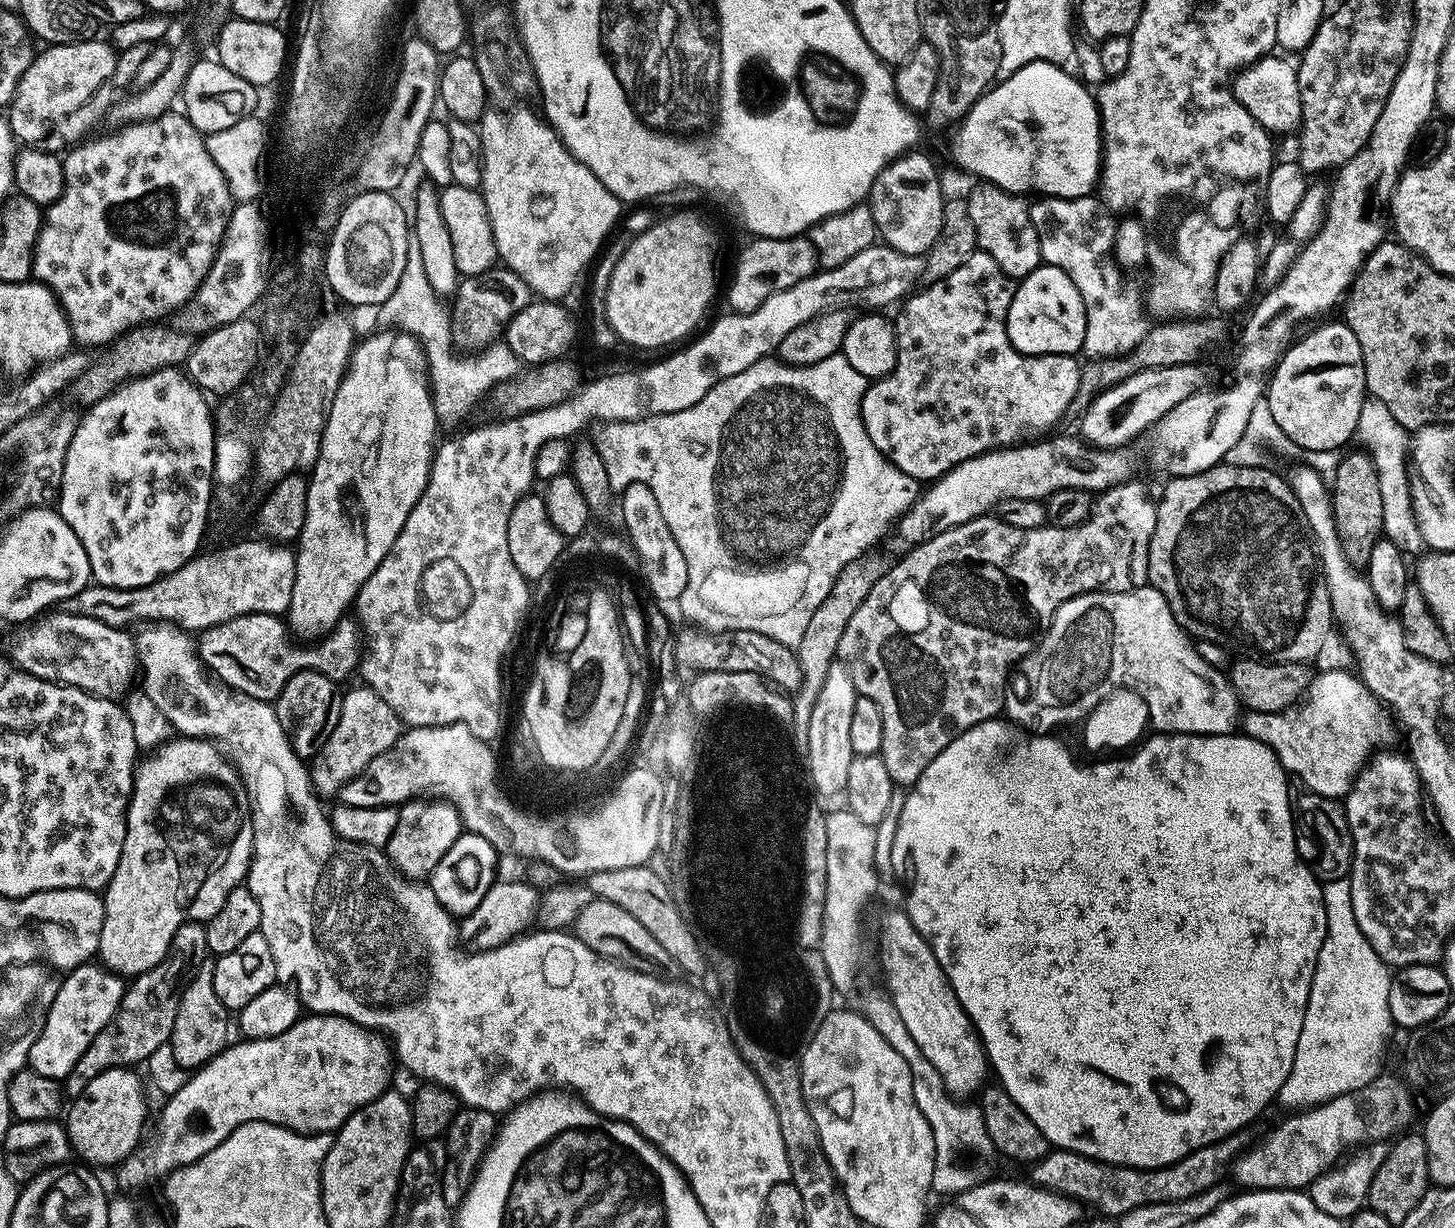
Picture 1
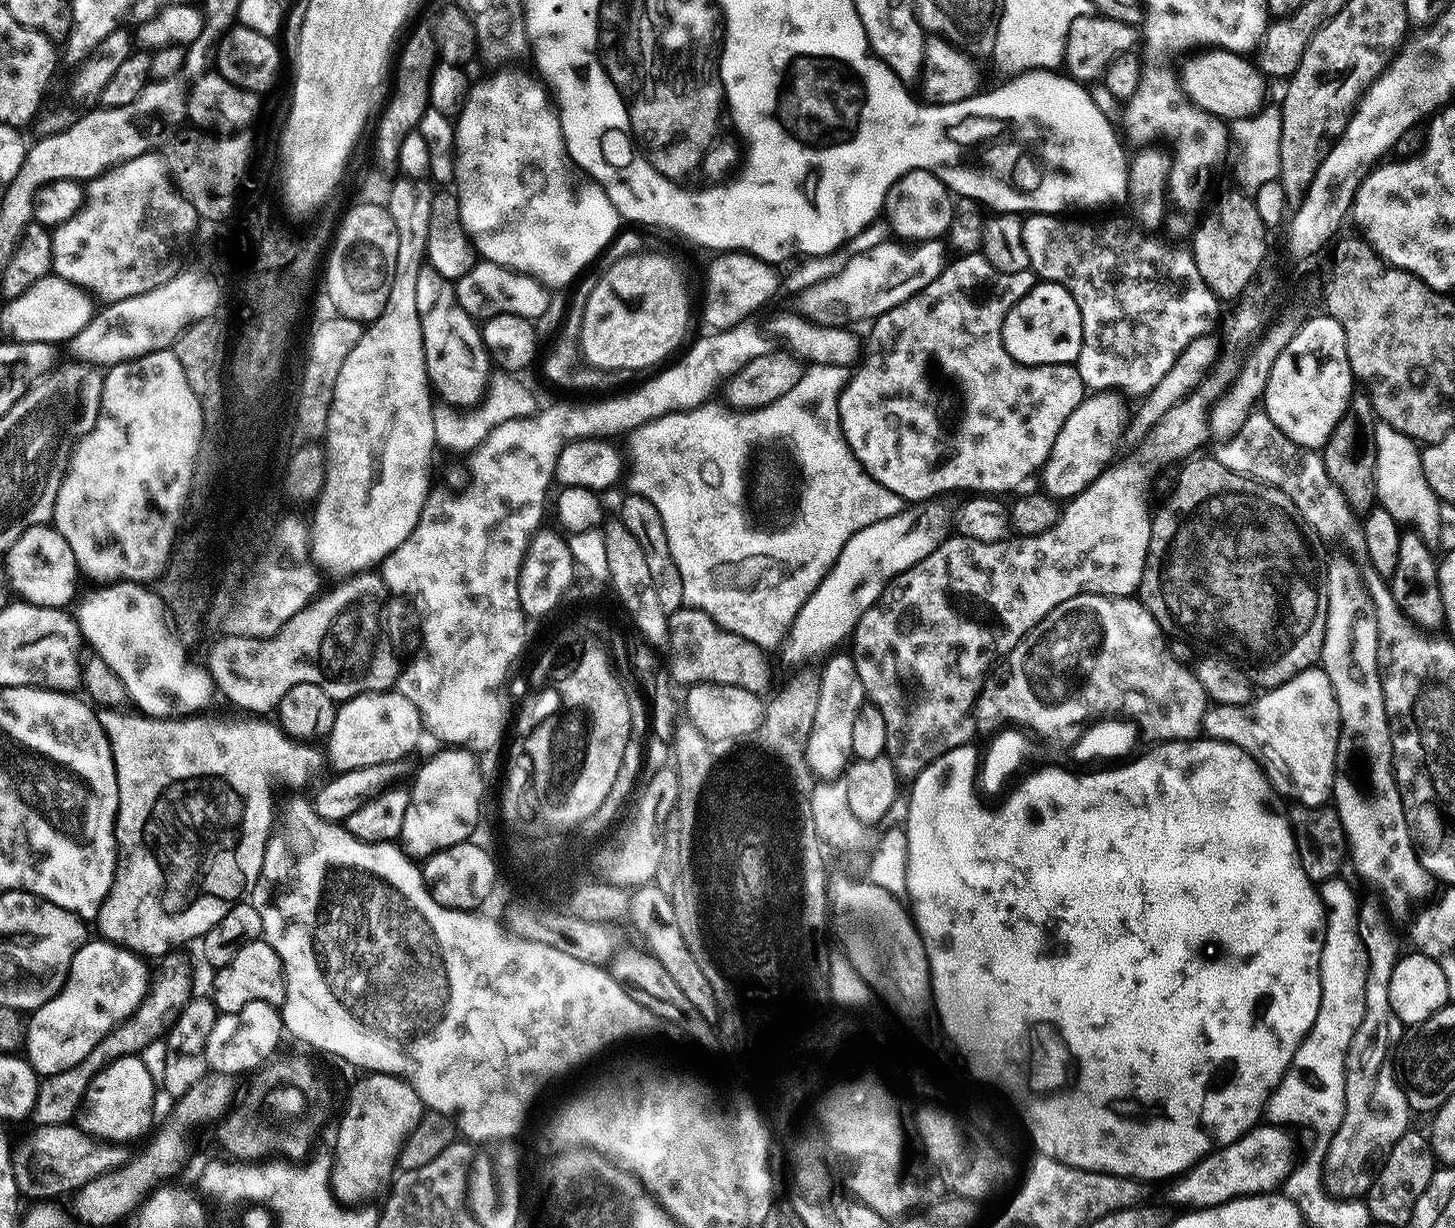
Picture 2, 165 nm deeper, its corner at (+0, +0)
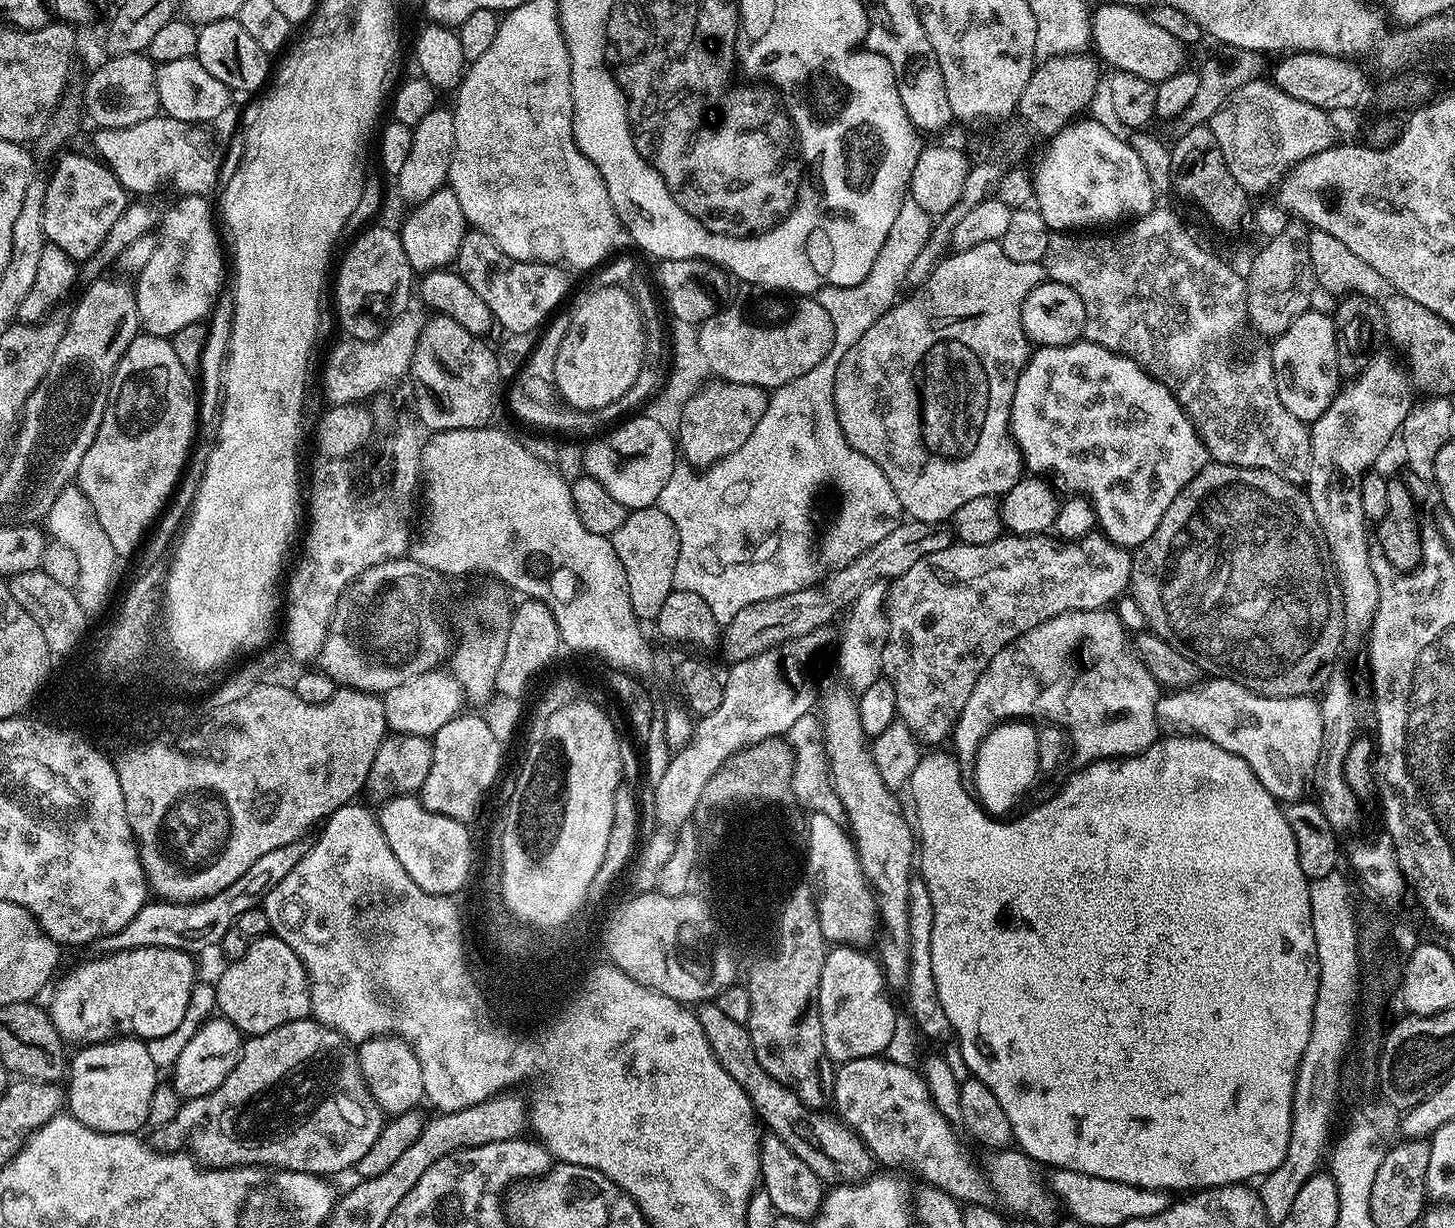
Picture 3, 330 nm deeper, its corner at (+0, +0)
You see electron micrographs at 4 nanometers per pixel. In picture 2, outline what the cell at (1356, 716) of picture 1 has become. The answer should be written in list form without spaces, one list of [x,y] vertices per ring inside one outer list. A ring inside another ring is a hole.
[[[1317,666],[1302,670],[1290,682],[1261,691],[1244,704],[1212,704],[1204,712],[1202,732],[1207,739],[1238,746],[1259,760],[1260,767],[1281,797],[1293,796],[1297,805],[1306,808],[1318,808],[1329,803],[1332,779],[1338,774],[1340,711],[1330,678],[1326,678],[1323,668]]]

